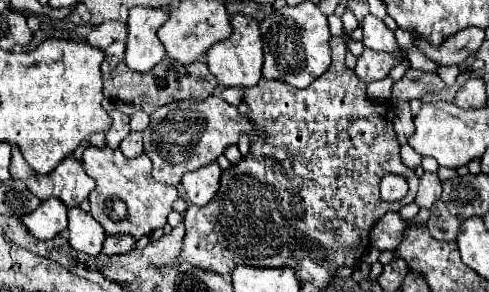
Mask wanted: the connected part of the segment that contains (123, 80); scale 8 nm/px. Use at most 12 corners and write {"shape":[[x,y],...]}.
{"shape":[[164,57],[136,73],[124,61],[104,79],[106,111],[154,113],[204,101],[218,81],[206,61]]}

